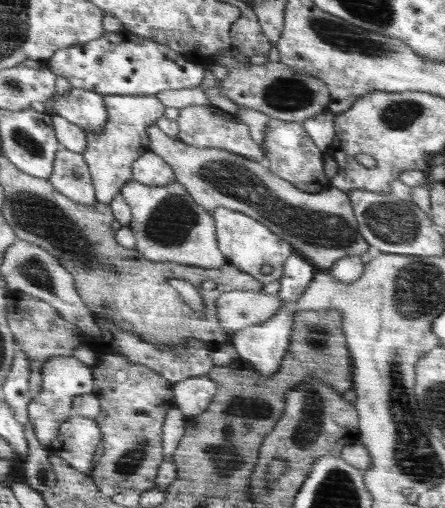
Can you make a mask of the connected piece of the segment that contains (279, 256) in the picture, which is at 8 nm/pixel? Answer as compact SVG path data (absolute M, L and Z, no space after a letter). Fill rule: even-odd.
M216 208L210 213L217 225L217 242L221 252L225 254L228 263L237 266L244 273L252 274L254 278L265 285L280 281L284 276L285 262L294 253L294 249L280 235L270 230L264 223L252 218L249 214L228 208ZM262 265L270 265L272 272L262 272Z

